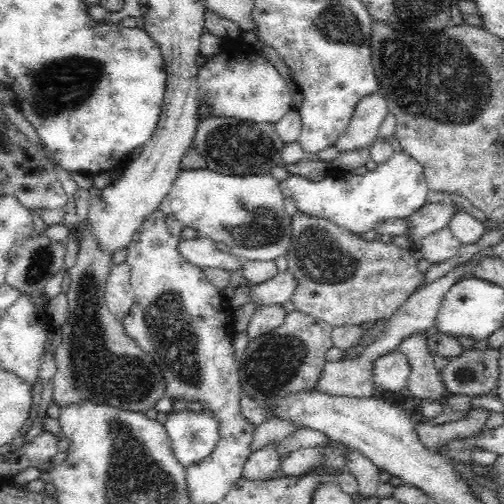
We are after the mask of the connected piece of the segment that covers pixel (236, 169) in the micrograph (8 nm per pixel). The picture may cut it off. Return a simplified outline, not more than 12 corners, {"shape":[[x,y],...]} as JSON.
{"shape":[[200,119],[193,138],[207,168],[270,174],[285,142],[275,125]]}

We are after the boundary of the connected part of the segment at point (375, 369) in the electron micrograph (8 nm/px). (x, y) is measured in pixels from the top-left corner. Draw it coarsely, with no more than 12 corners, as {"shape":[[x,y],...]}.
{"shape":[[397,349],[372,362],[374,388],[398,392],[410,363]]}

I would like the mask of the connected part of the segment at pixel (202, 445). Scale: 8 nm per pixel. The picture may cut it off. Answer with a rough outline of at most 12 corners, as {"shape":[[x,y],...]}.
{"shape":[[185,409],[163,426],[171,454],[185,467],[210,454],[220,425]]}

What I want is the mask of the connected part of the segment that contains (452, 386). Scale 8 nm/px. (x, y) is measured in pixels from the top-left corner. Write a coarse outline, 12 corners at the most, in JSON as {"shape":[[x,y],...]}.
{"shape":[[499,350],[462,352],[440,371],[449,394],[495,394]]}

